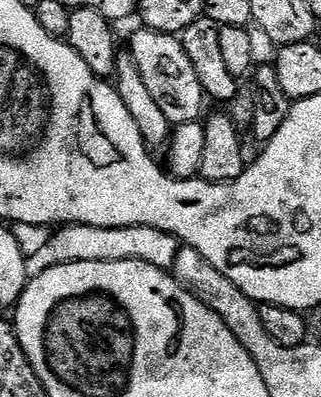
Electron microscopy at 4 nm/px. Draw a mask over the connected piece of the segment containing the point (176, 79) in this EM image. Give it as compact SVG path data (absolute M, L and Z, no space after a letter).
M144 28L138 30L131 53L135 64L139 64L139 72L143 72L143 84L147 84L151 96L155 96L155 104L163 108L163 116L174 124L198 121L202 117L201 85L199 76L195 76L195 68L191 68L191 60L187 60L187 52L183 52L180 37Z

